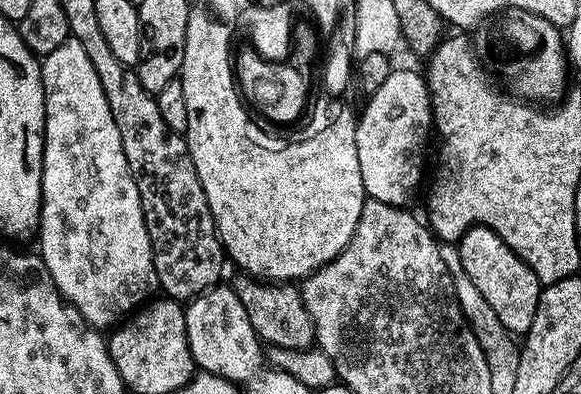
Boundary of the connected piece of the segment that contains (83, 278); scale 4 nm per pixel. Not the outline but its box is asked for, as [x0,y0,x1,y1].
[37,38,159,330]

